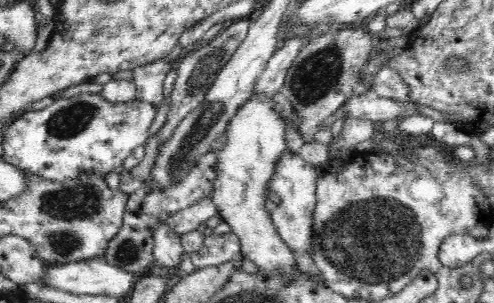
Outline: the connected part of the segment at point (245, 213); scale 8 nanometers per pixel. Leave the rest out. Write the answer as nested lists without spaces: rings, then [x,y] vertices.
[[[265,94],[250,96],[231,117],[225,132],[225,145],[216,152],[218,170],[213,183],[212,198],[218,213],[241,242],[242,252],[267,273],[285,275],[295,267],[295,256],[283,242],[265,210],[265,183],[269,183],[279,157],[288,149],[285,140],[286,122],[276,112],[273,98]]]

